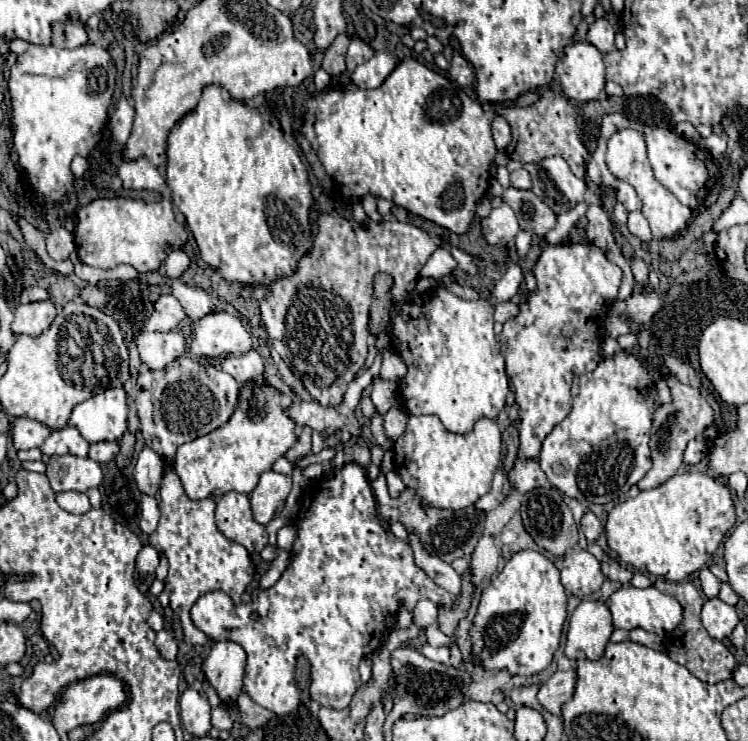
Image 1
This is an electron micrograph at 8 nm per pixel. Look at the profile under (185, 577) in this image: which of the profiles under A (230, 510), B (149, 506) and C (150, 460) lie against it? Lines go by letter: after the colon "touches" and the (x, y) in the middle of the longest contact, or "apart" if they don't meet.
A: touches (224, 535)
B: touches (159, 515)
C: touches (161, 480)

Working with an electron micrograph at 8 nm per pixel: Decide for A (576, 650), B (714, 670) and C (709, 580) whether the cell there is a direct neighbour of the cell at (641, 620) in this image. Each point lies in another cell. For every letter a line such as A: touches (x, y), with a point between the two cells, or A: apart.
A: touches (611, 616)
B: touches (677, 600)
C: apart

